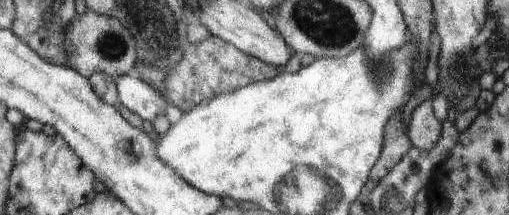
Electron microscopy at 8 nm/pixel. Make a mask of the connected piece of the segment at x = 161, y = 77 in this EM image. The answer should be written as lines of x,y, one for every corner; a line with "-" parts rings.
210,36
200,43
189,44
188,49
183,51
182,58
176,67
165,71
136,61
136,67
141,74
142,81
150,81
153,87
166,101
170,103
170,109
176,115
186,113
198,106
200,102
212,99
225,92
232,92
246,87
249,83
257,80
271,80
278,74
278,69
272,63
264,63
255,55
248,55
218,36

